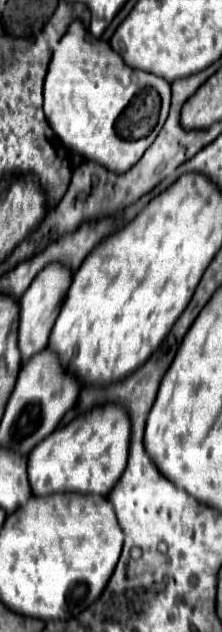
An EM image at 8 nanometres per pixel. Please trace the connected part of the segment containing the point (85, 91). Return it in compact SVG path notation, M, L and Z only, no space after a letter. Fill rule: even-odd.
M75 20L53 52L47 78L45 78L43 96L45 96L43 102L45 118L67 148L81 154L85 160L93 160L105 166L115 174L123 174L139 162L139 158L145 154L145 150L153 144L155 136L159 134L161 124L169 112L171 88L169 82L165 82L163 78L125 66L107 42L91 38L91 34L83 28L83 24ZM145 88L153 88L159 100L155 100L157 110L151 112L153 116L151 114L147 116L145 112L139 114L139 124L141 124L139 128L143 130L115 128L121 112L127 108L133 96ZM149 120L153 120L153 126L149 124ZM137 136L143 138L137 140Z

